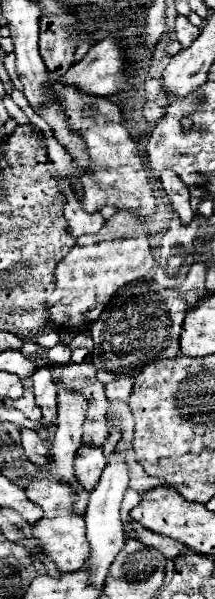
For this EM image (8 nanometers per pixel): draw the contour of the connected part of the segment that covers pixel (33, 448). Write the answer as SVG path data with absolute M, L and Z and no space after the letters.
M20 428L20 438L22 438L22 448L26 452L26 458L34 464L46 464L50 450L48 446L40 440L36 430L28 430L28 428Z

